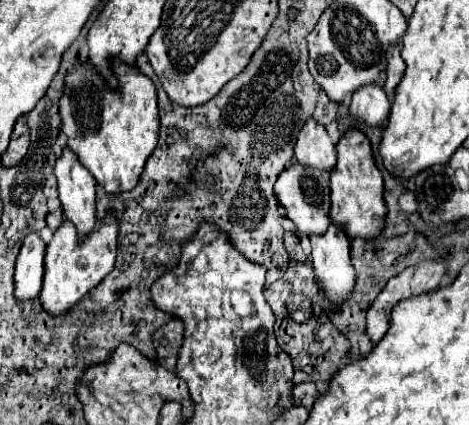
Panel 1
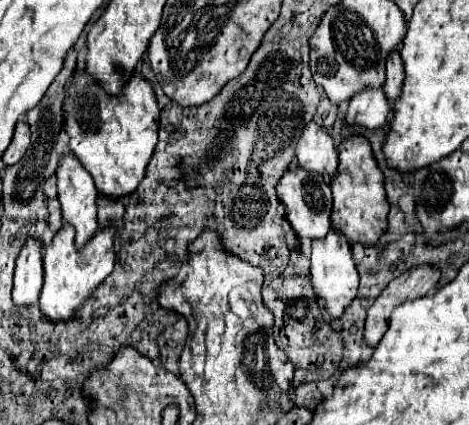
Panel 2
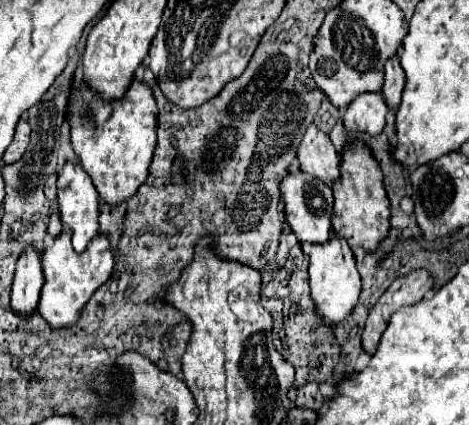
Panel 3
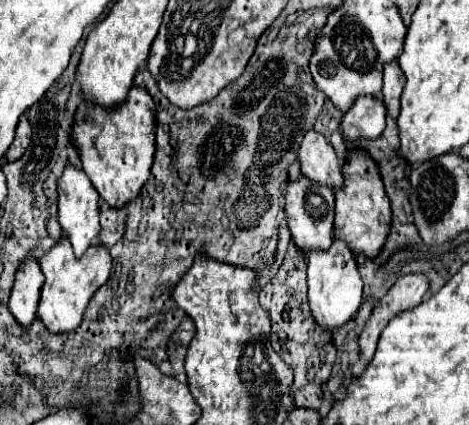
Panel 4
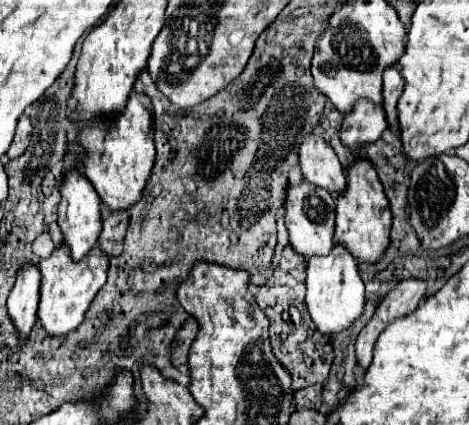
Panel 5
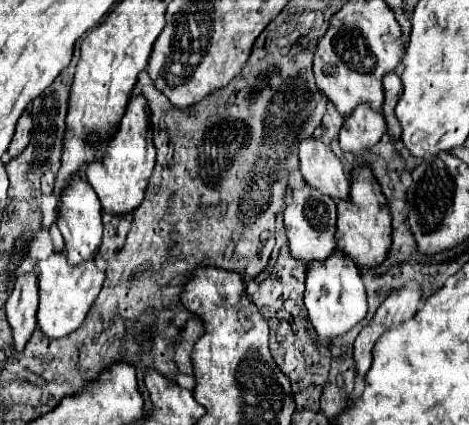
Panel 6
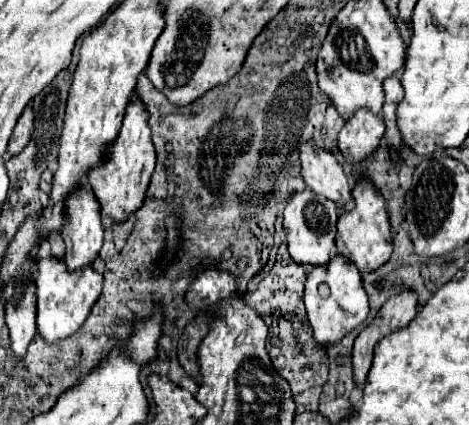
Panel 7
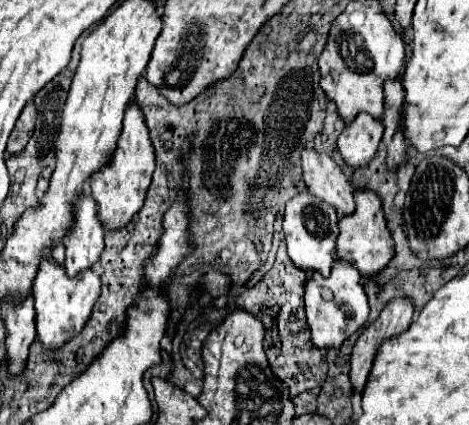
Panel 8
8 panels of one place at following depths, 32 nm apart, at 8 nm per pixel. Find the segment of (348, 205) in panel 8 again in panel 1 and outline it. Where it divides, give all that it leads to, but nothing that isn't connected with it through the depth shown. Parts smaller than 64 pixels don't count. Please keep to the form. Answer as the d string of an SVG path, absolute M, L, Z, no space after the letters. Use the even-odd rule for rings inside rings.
M308 118L302 130L298 132L294 156L300 164L308 164L320 170L332 170L332 166L336 164L334 142L330 140L326 128L314 118Z

